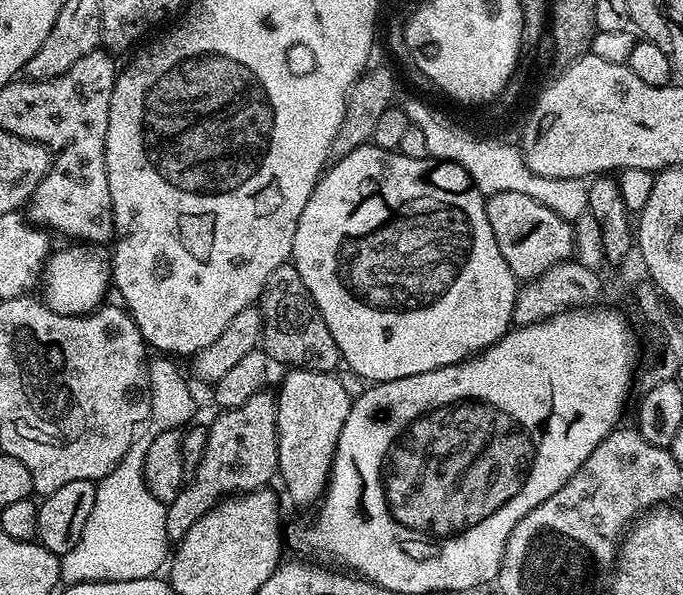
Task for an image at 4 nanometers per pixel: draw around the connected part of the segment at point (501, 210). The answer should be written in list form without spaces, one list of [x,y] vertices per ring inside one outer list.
[[[494,194],[487,197],[484,209],[490,230],[494,230],[494,242],[498,242],[498,250],[502,250],[502,258],[506,258],[506,266],[510,266],[517,281],[533,280],[556,264],[573,259],[576,247],[573,225],[542,206],[542,202],[534,202],[530,194]]]

